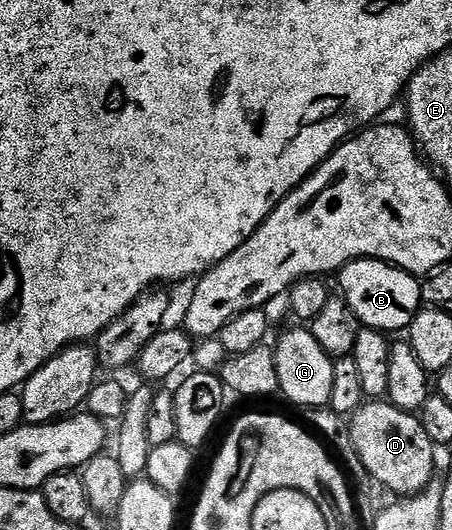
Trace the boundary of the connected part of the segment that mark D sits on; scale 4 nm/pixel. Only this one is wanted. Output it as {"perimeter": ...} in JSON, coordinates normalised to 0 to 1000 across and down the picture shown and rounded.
{"perimeter":[[[819,753],[772,789],[779,836],[788,842],[805,881],[854,923],[883,940],[914,938],[962,906],[960,855],[965,842],[951,834],[931,792],[914,779],[896,779],[854,753]]]}

